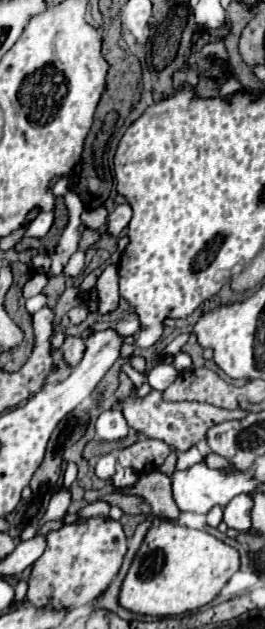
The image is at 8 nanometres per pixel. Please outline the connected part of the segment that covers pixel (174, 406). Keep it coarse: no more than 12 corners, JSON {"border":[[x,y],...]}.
{"border":[[160,391],[110,405],[128,425],[188,451],[222,421],[240,419],[208,403],[170,403]]}

